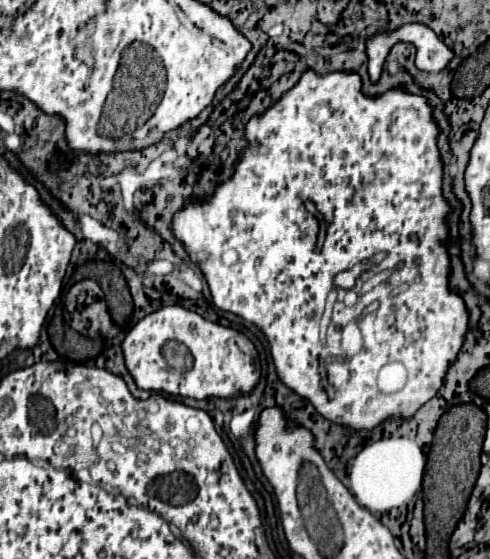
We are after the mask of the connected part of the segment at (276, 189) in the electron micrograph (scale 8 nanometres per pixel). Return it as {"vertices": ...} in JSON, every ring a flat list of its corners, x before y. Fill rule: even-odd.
{"vertices":[[308,69,302,75,302,79,298,81,298,85,292,87,288,93,284,93,282,99,274,107,270,107,264,115,258,115,258,117,248,121,248,125,246,125,248,147,244,151,242,161,236,163,234,175,226,183,216,185,212,199,190,201,184,209,180,209,174,215,172,231,184,243,192,261,202,269,202,273,208,281,210,293,214,297,214,305,218,309,230,311,230,313,250,321,262,329,262,333,266,335,266,339,270,343,270,353,274,349,274,365,276,365,278,377,284,385,288,385,300,397,308,399,316,407,316,411,322,417,326,417,328,421,334,421,334,423,340,423,340,425,346,425,352,429,374,429,376,425,380,425,388,417,402,415,404,419,410,419,426,401,430,401,438,393,450,363,456,359,456,355,464,343,464,335,468,331,468,311,466,311,462,297,454,295,448,289,450,263,448,263,448,253,444,247,444,241,448,237,448,227,446,227,444,219,450,213,450,207,448,207,446,199,442,197,442,161,440,161,438,147,436,147,438,125,432,121,432,107,428,105,428,101,424,97,410,95,410,93,398,91,398,89,388,91,380,97,364,97,360,87,362,87,362,83,360,83,360,77,356,73,342,71,342,73,328,73,322,77,322,75,316,75,314,71],[306,201,314,203,316,215,306,209],[376,253,386,253,386,259,380,263,382,271,384,269,398,269,398,261,402,261,402,267,398,271,392,271,388,283,382,283,382,297,378,301,378,309,374,313,364,313,360,317,360,331,364,337,364,347,354,357,326,355,324,353,326,349,320,343,320,317,324,315,326,297,332,289,332,279,336,277,336,273,350,269,358,261,362,261,370,255,376,255],[390,361,400,361,406,365,408,381,400,393,384,395,376,387,376,377,378,377,380,367,390,363]]}

